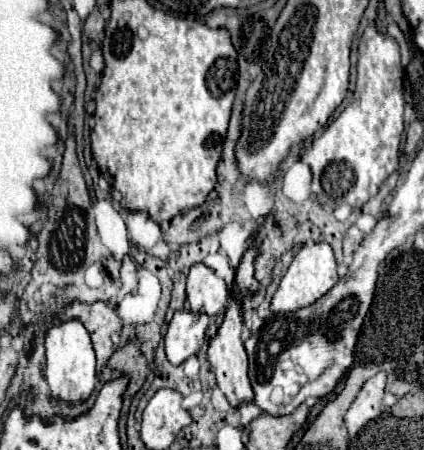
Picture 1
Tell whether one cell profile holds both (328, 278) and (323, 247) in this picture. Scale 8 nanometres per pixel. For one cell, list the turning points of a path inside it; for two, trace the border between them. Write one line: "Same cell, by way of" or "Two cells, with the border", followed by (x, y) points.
Same cell, by way of (320, 263)

